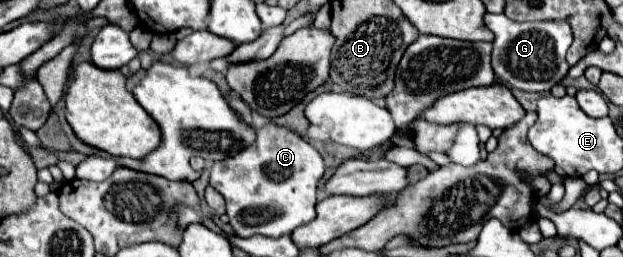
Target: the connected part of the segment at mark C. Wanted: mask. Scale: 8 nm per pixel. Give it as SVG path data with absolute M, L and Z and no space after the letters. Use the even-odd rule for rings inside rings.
M277 124L257 128L255 142L211 168L209 184L225 198L231 226L241 238L255 234L279 238L315 218L317 184L325 174L321 154L299 134Z

